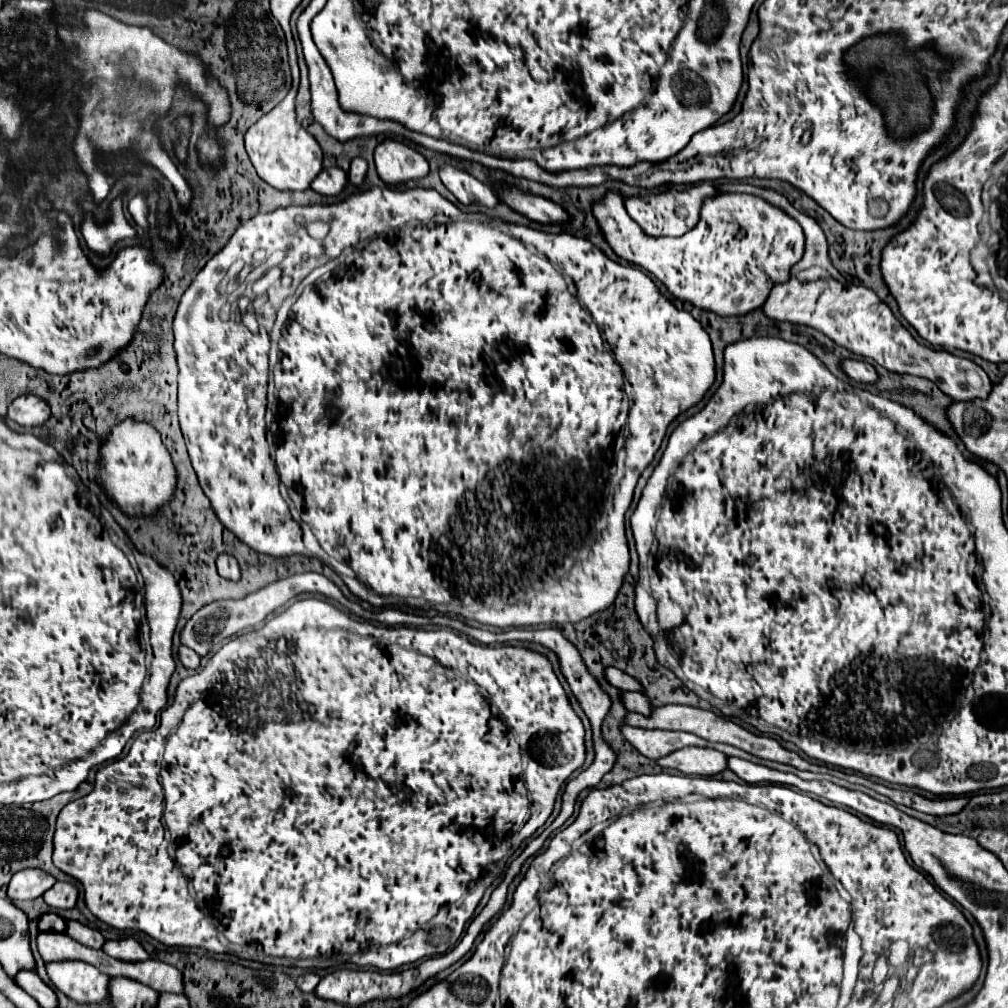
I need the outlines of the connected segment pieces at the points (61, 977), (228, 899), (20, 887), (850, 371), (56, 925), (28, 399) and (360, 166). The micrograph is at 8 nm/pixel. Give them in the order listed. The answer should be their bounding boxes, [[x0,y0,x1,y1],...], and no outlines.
[[45,961,109,1003],[53,599,585,971],[7,869,57,901],[841,359,879,383],[37,913,65,933],[7,395,49,427],[349,157,367,185]]

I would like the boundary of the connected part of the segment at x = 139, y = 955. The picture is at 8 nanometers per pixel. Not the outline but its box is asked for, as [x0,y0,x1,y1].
[103,939,149,961]

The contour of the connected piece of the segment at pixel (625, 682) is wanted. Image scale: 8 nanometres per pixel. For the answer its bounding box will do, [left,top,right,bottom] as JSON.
[605,667,641,691]

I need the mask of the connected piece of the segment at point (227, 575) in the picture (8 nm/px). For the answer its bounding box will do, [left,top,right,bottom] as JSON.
[217,555,241,581]

